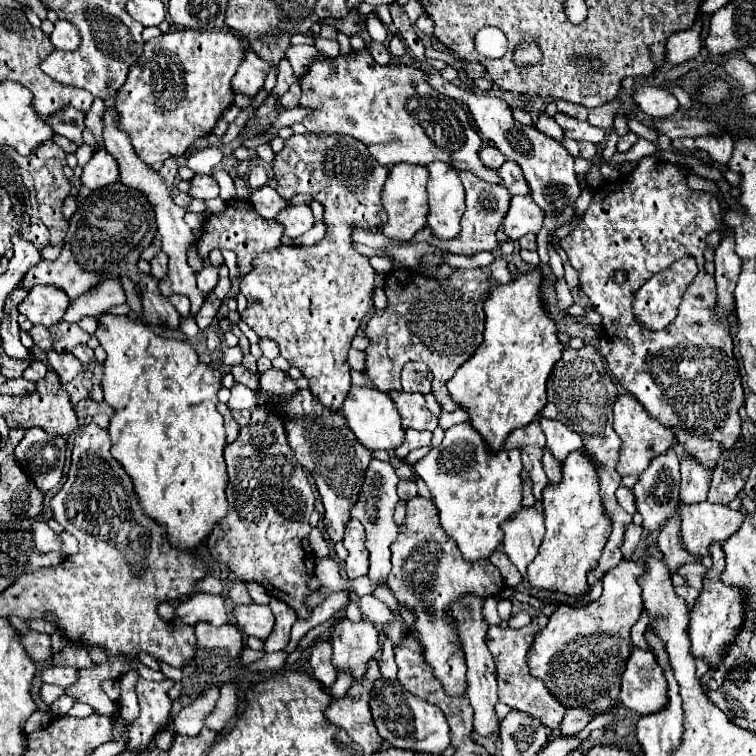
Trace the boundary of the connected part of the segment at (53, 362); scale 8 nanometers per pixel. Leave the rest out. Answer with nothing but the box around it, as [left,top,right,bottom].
[48,352,82,382]

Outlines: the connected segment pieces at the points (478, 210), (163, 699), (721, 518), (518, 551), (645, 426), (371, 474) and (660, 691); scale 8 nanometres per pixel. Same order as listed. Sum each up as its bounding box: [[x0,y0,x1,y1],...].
[[412,172,510,254],[112,678,172,750],[680,500,744,558],[502,508,542,576],[614,394,676,476],[350,460,400,580],[620,646,666,714]]

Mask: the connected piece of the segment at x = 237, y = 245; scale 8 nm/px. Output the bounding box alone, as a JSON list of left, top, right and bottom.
[198,200,282,274]

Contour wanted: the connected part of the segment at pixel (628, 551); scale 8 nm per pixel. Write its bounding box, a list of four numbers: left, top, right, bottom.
[622,524,642,558]

